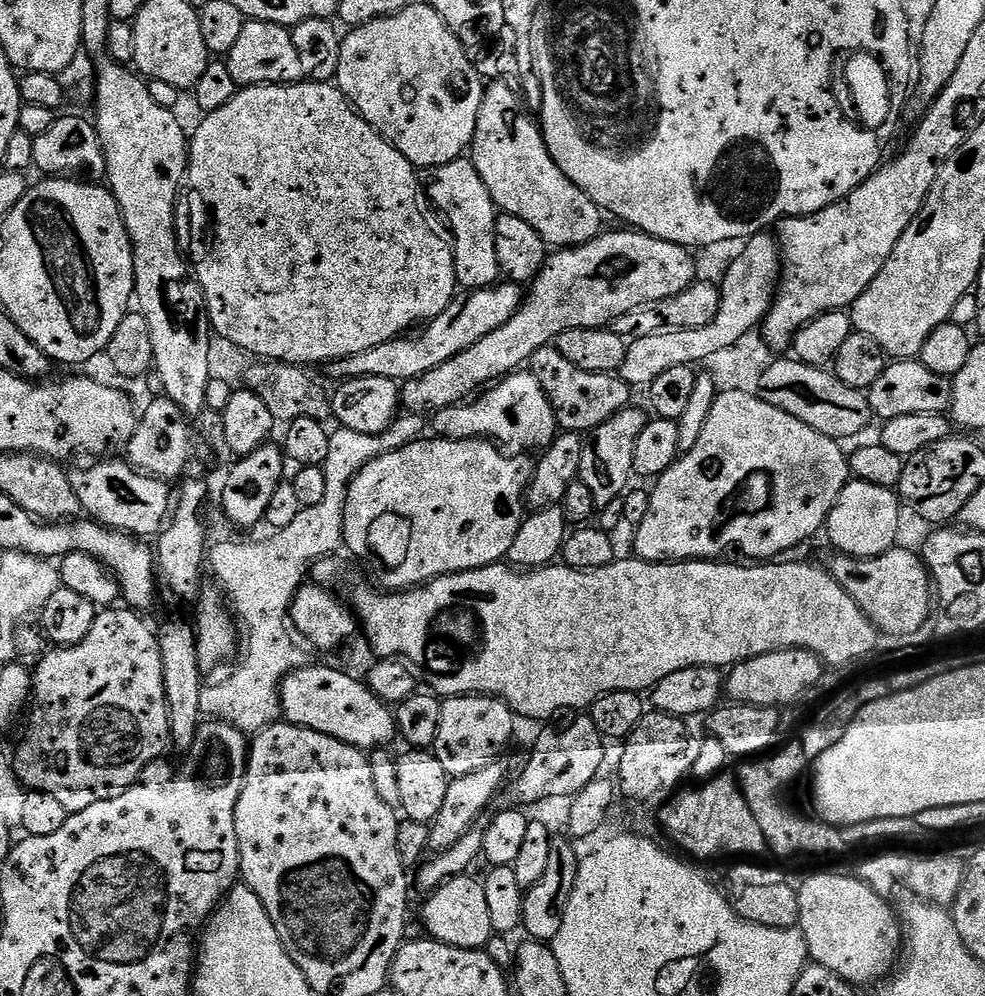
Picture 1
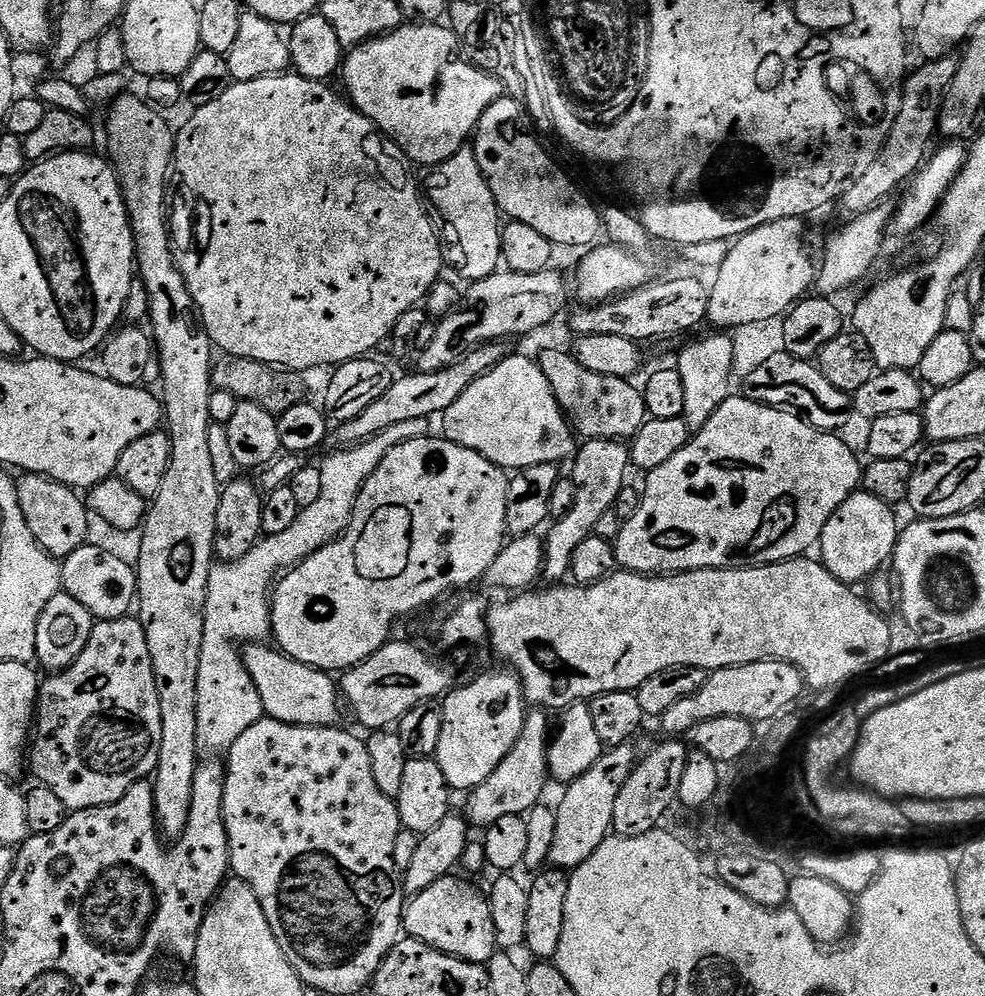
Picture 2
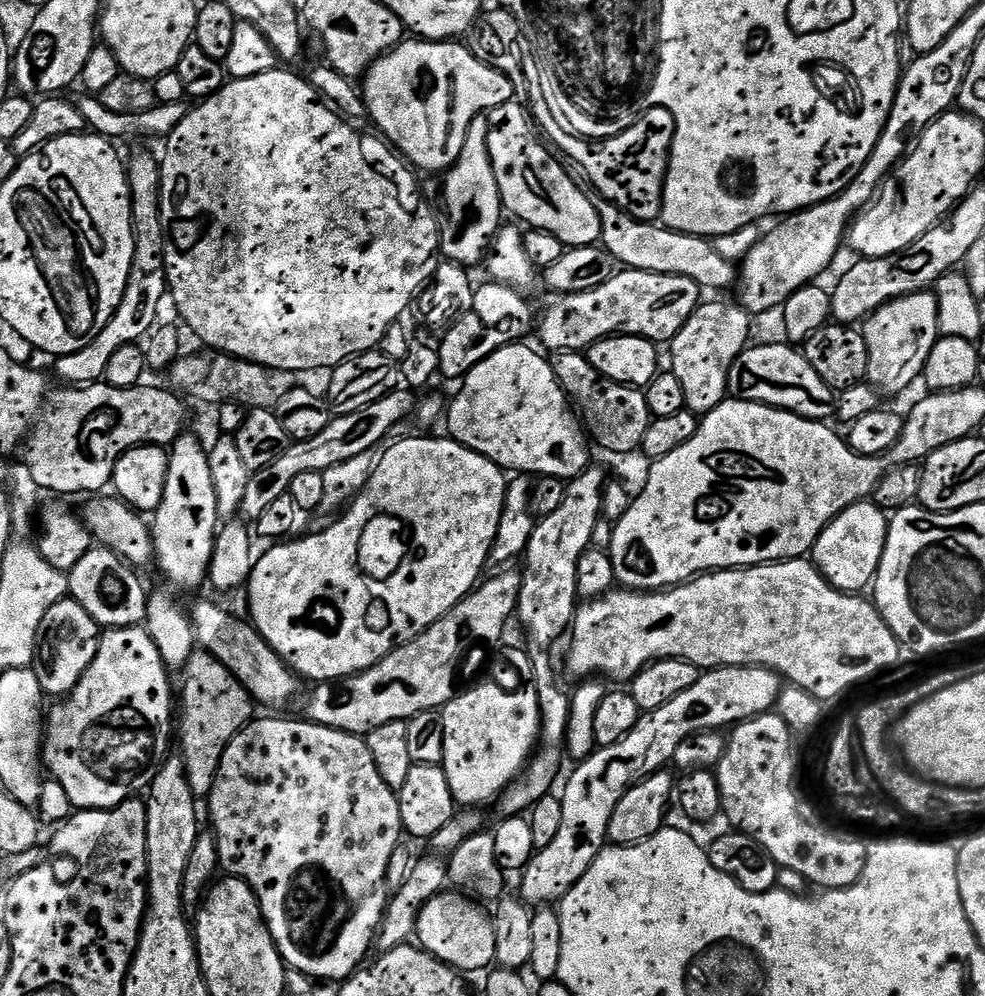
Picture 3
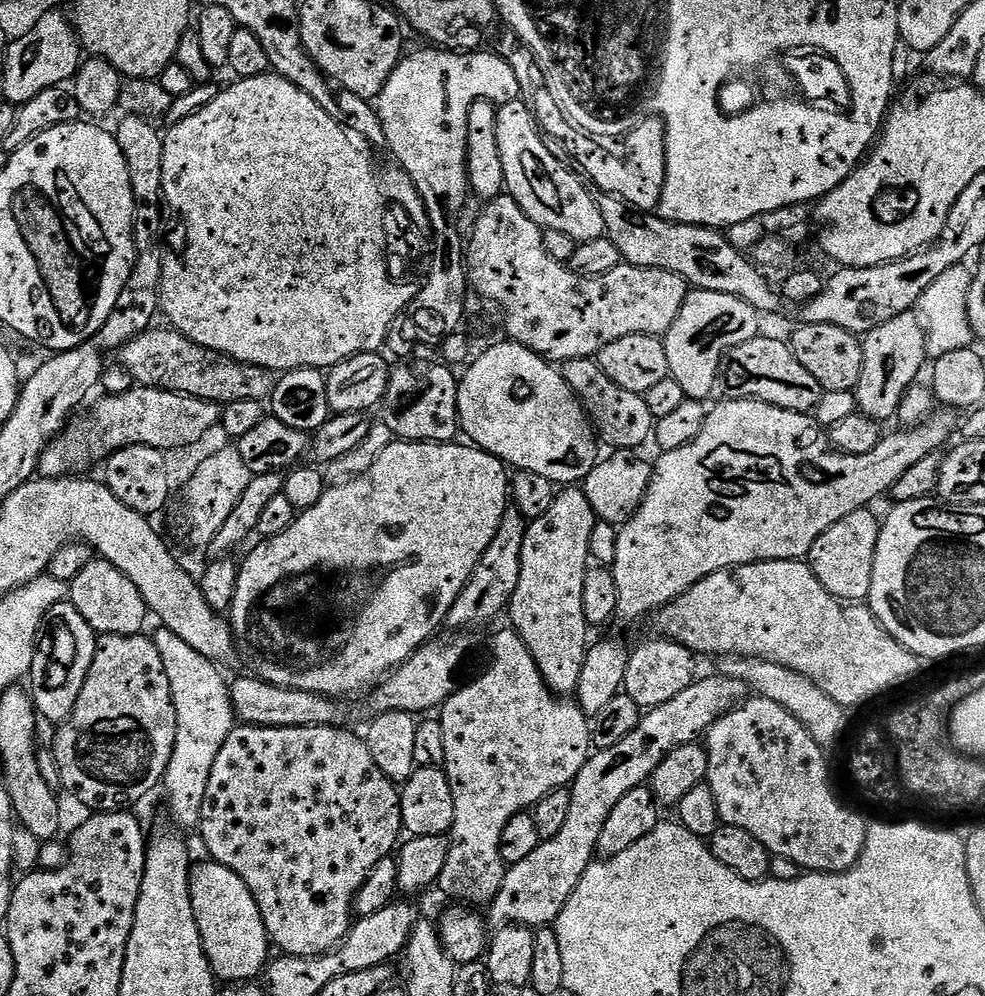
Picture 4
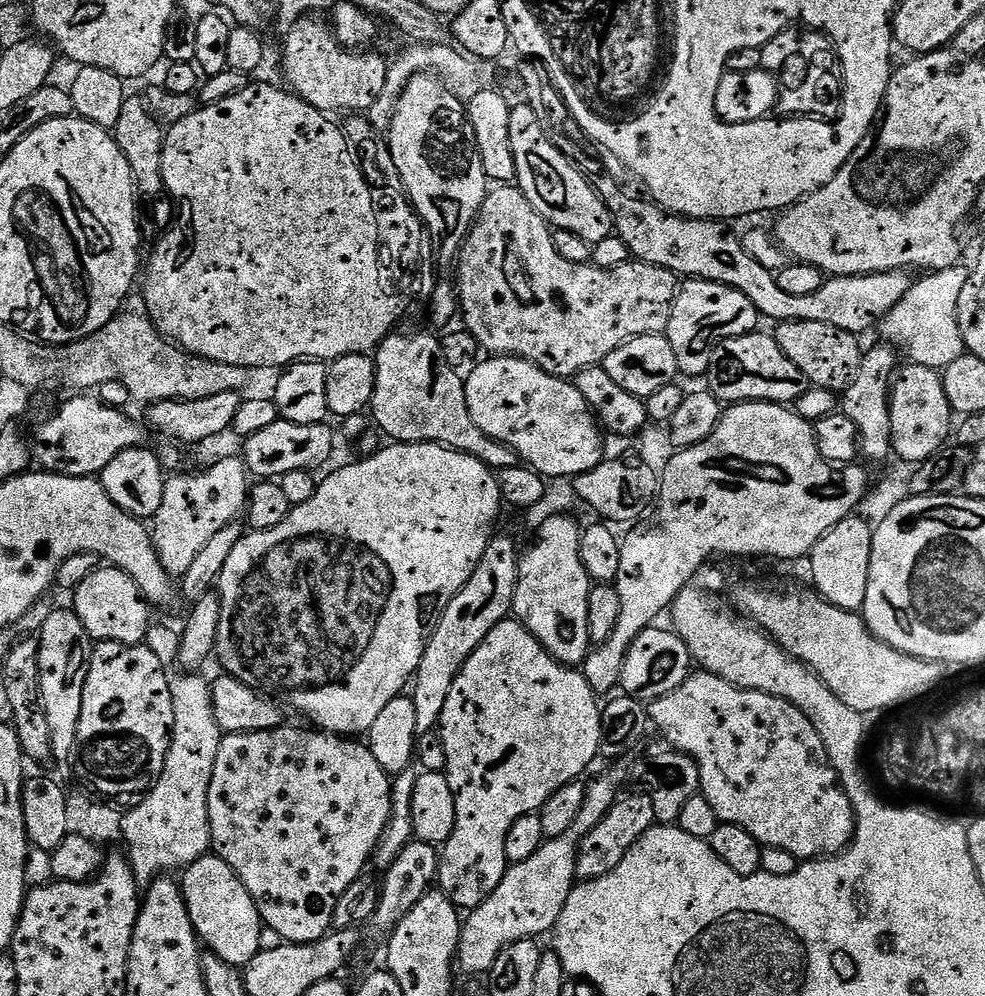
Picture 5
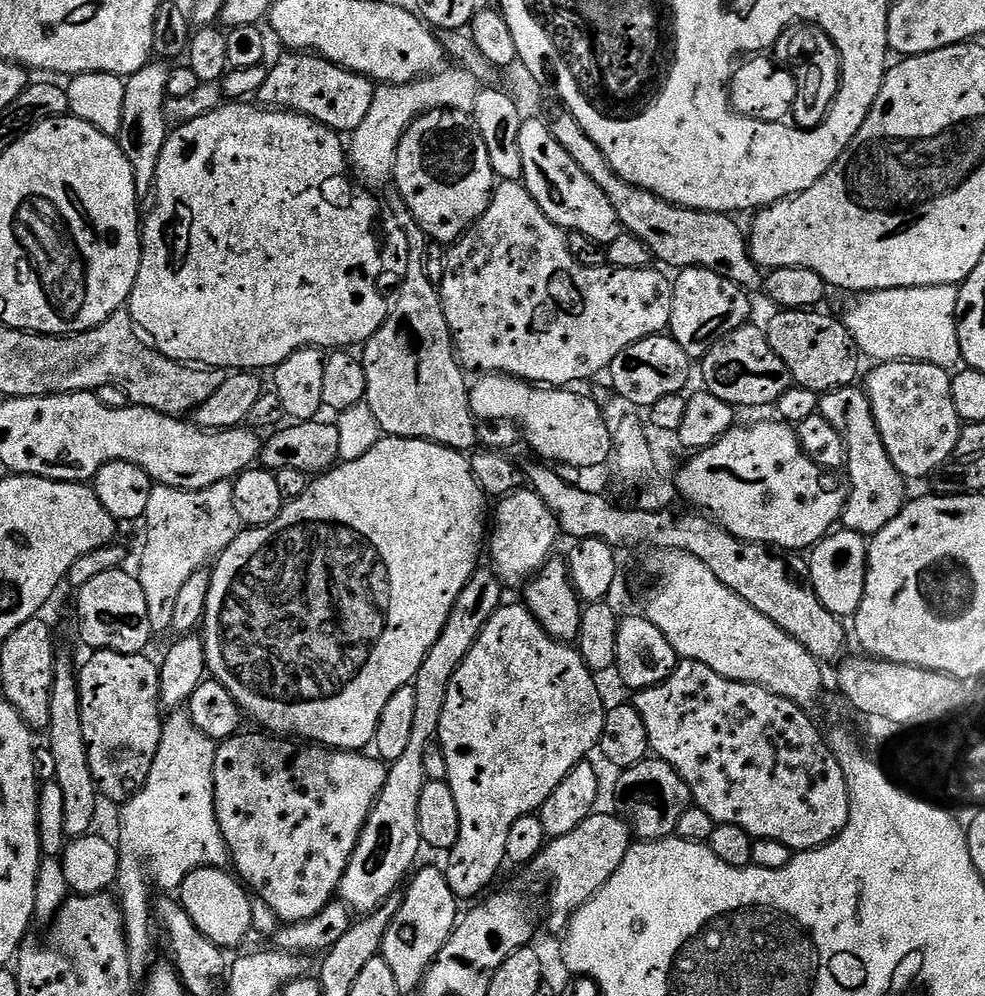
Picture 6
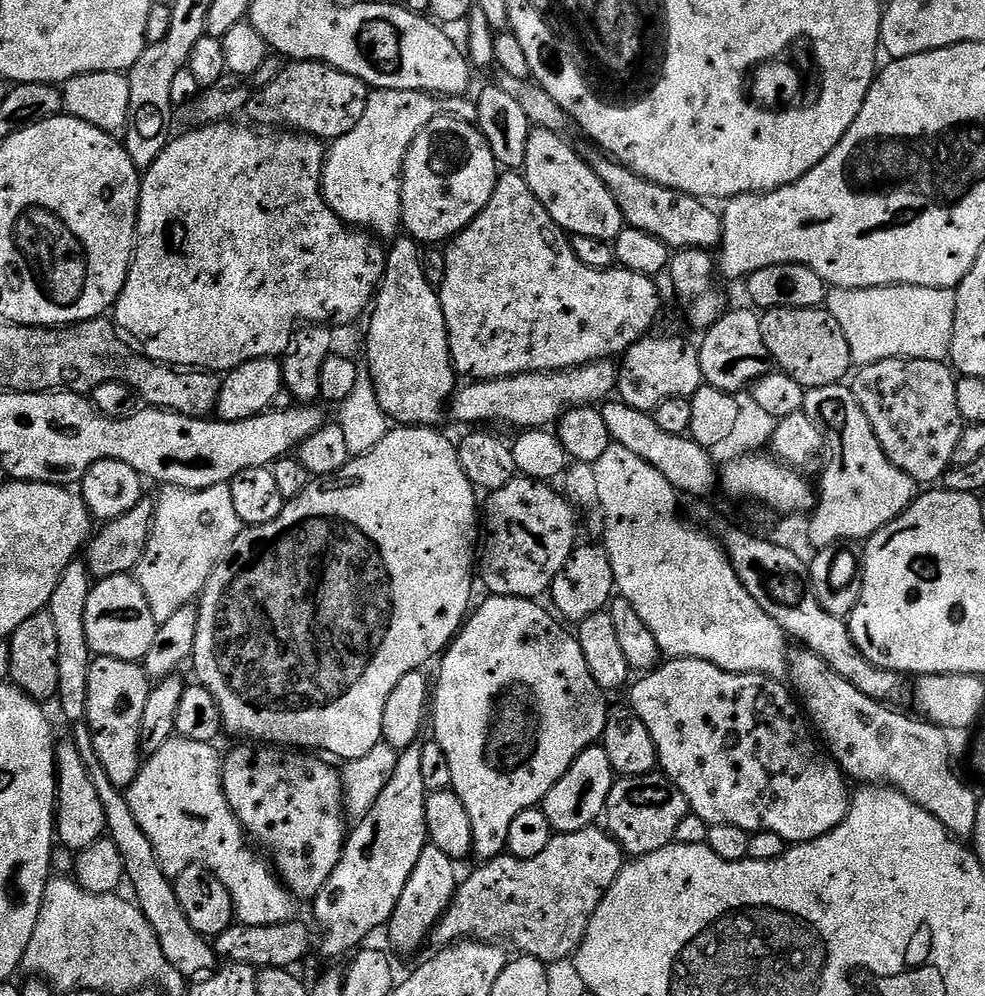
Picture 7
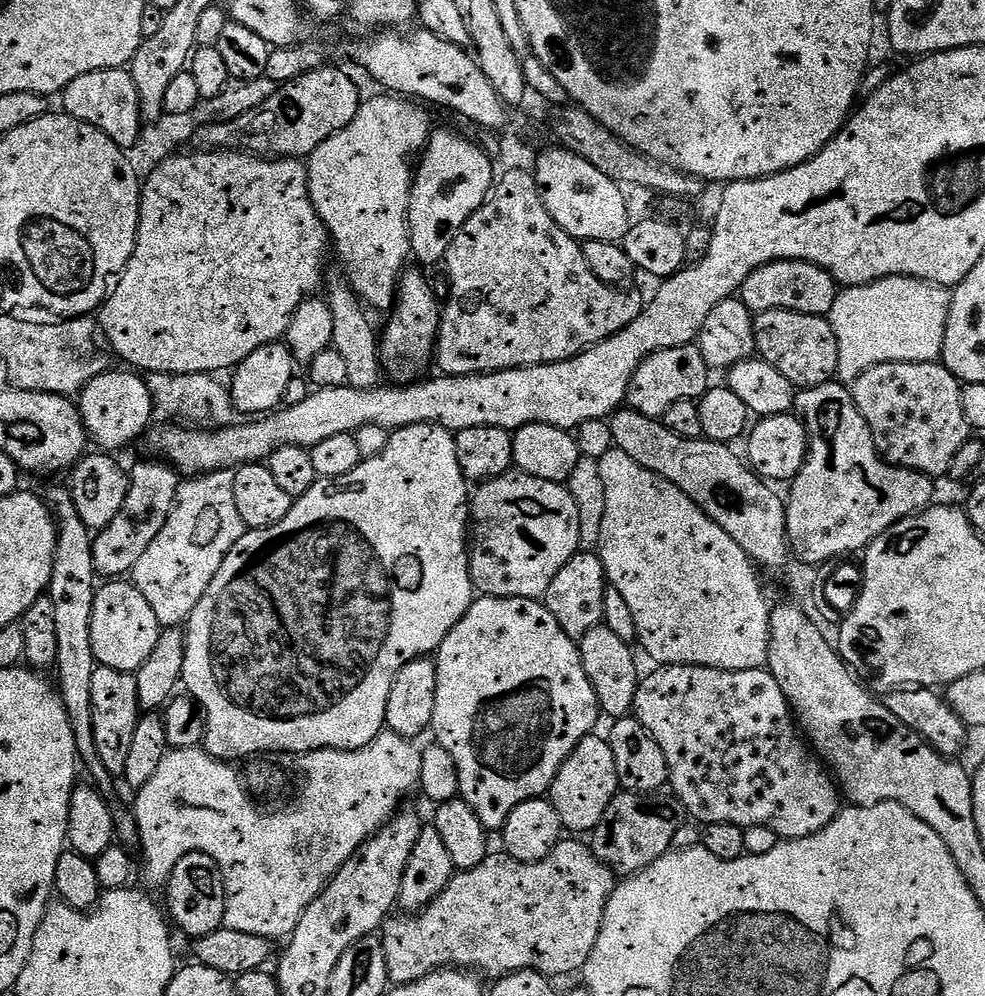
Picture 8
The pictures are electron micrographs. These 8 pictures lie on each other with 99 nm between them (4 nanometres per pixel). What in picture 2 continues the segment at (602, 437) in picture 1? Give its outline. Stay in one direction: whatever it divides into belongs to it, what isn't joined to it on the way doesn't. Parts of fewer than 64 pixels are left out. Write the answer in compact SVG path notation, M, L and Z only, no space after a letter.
M584 440L574 453L575 460L576 465L570 472L576 487L574 506L570 506L568 513L559 517L546 532L542 576L548 582L563 581L560 579L571 573L574 550L578 550L579 544L595 533L602 514L613 511L619 492L626 486L624 475L630 472L629 445L619 440Z

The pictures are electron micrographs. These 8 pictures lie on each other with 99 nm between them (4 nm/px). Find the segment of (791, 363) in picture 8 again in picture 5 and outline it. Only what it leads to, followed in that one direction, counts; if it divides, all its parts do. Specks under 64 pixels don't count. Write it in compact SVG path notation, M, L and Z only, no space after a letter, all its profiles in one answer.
M780 322L775 325L774 335L782 354L806 374L813 388L825 388L842 394L858 378L864 361L865 349L860 348L861 337L854 332L838 330L838 326L826 326L826 322Z

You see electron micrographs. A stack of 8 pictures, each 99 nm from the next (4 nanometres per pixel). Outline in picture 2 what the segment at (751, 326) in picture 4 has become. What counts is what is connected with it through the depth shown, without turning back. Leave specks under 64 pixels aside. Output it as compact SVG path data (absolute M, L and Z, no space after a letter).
M712 334L716 336L704 336L701 340L692 340L680 352L678 367L682 374L682 387L684 395L684 421L689 433L699 432L706 422L722 406L722 402L729 399L733 391L734 377L732 363L735 358L737 345L733 343L733 337L728 334Z

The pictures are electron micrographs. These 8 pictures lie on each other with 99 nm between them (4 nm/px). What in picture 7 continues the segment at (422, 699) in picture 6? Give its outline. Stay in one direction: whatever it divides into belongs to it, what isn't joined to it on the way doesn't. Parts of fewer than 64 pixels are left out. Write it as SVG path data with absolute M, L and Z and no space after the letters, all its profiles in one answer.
M414 743L397 755L394 774L390 774L374 806L370 806L366 815L355 821L356 828L354 824L349 831L348 839L344 842L342 858L338 866L334 866L334 874L326 878L326 886L322 886L320 893L311 901L310 907L316 915L318 948L326 955L347 957L367 941L364 939L371 932L376 932L379 928L381 931L394 914L394 906L398 906L398 898L402 898L402 890L406 890L406 882L410 882L410 874L418 858L422 858L422 850L429 843L426 830L428 794L426 782L422 779L422 750L419 743Z

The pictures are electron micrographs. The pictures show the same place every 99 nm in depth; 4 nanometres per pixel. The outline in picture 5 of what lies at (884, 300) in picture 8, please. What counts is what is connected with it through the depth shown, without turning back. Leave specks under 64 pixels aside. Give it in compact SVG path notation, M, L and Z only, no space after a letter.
M944 266L931 274L921 275L924 277L913 283L906 298L902 298L902 302L898 302L883 320L882 329L888 339L885 341L901 353L908 352L907 359L911 363L937 370L966 355L962 330L958 326L958 298L962 298L962 289L969 275L969 269L964 266Z

